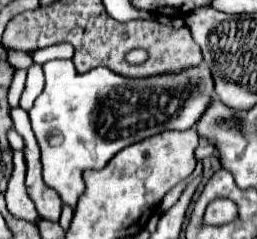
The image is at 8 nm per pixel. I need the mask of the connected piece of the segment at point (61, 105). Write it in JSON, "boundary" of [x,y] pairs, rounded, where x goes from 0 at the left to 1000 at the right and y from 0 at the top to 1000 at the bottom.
{"boundary":[[[218,247],[171,264],[171,314],[179,356],[117,456],[117,506],[163,623],[171,766],[280,866],[327,799],[327,707],[397,707],[467,623],[630,548],[755,531],[763,498],[794,481],[833,414],[809,280],[732,280],[693,305],[506,331],[420,280],[374,280],[304,314],[272,247]]]}

